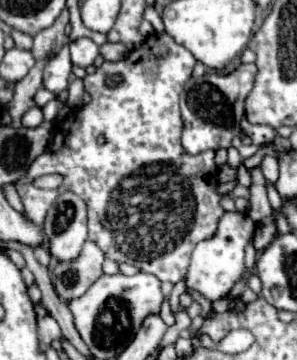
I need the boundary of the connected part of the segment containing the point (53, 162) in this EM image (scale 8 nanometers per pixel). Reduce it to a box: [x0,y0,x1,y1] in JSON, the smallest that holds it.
[16,34,224,284]

